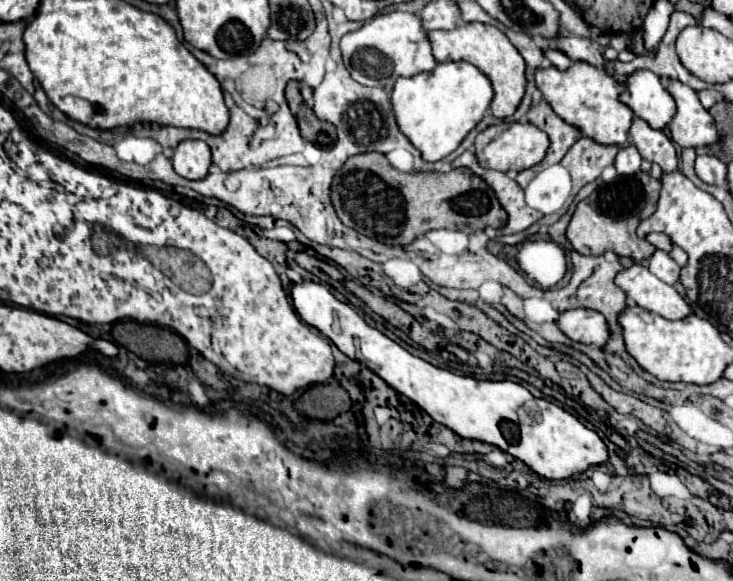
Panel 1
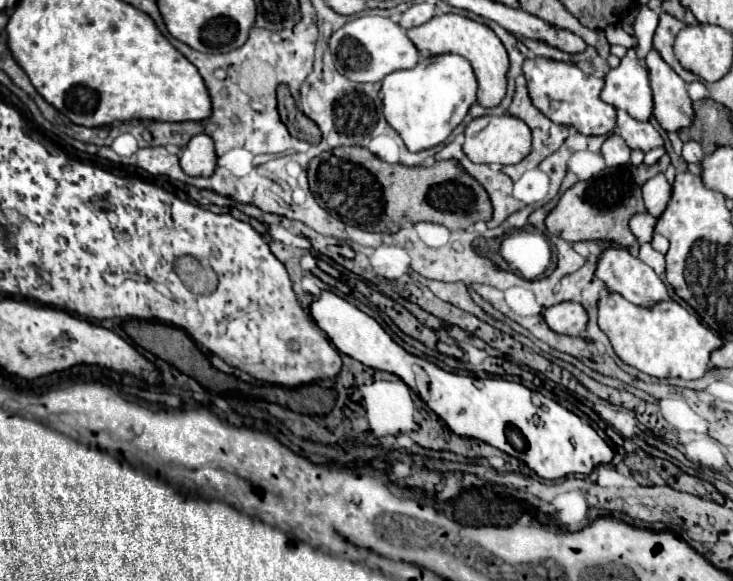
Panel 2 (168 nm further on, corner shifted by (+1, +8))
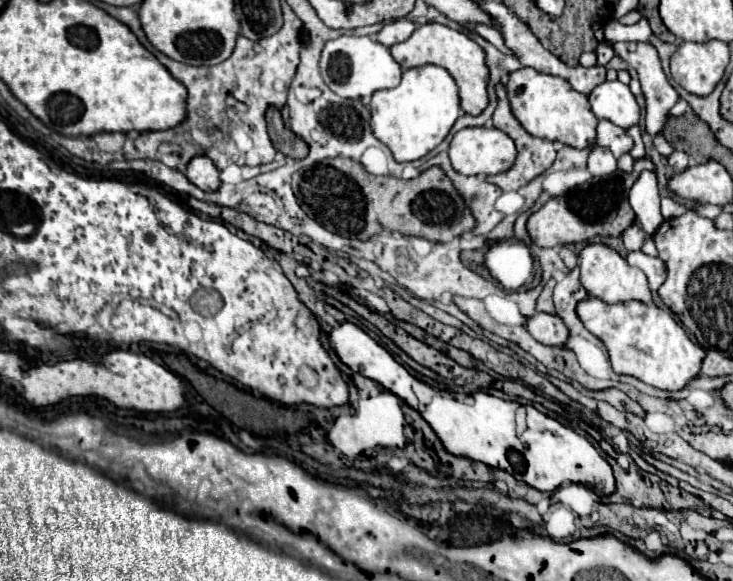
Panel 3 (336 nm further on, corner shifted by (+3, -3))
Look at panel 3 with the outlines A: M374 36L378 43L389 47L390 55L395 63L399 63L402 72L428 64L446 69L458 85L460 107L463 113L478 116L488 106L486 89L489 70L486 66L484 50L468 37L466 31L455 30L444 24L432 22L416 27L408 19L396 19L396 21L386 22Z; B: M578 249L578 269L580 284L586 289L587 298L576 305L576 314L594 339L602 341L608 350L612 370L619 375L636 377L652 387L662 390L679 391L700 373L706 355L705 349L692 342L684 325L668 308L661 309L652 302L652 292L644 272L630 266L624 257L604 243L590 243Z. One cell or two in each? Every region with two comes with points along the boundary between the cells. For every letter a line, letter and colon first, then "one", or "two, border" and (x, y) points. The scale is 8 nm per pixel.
A: two, border (416, 27), (404, 40), (396, 42), (389, 47)
B: two, border (587, 296), (595, 296), (608, 303), (632, 299), (651, 303)

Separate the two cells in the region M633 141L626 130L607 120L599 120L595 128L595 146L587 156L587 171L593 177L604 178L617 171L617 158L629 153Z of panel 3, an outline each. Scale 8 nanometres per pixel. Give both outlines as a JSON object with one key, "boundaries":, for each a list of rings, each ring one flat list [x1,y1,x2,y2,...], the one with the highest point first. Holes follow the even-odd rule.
{"boundaries":[[[599,120,595,128,595,146,604,147,610,150,614,157,621,157,624,153,629,153,633,141,626,134,626,130,617,127,614,123,607,120]],[[592,146,587,156,587,171,593,177,604,178,617,171,617,157,604,147]]]}

